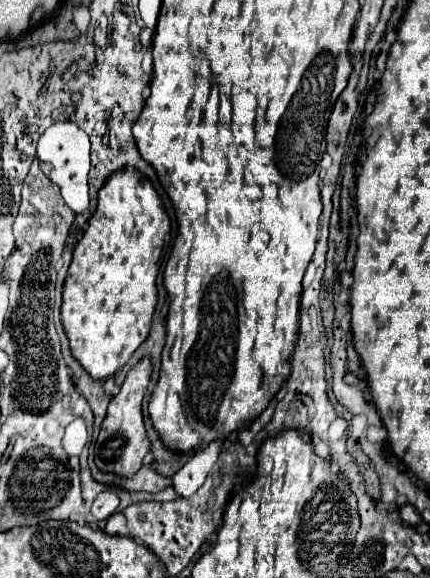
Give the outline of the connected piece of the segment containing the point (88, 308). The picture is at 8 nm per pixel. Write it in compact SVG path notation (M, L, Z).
M136 170L114 172L98 192L98 208L78 240L72 264L62 288L62 326L70 340L72 356L94 376L94 380L112 378L146 340L156 308L156 276L164 240L170 234L170 218L152 184Z

